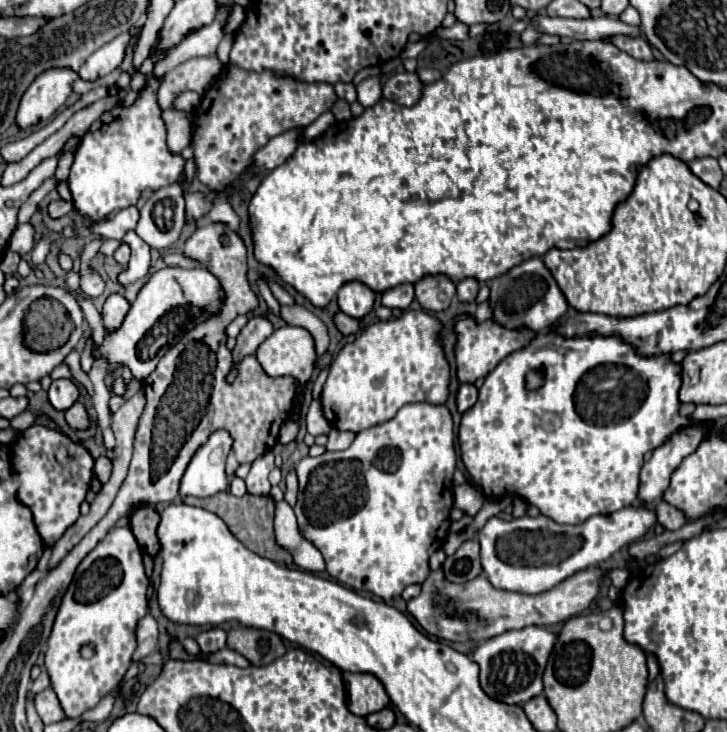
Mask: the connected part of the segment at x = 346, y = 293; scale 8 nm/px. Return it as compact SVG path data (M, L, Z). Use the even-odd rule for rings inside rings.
M350 281L350 283L344 283L344 287L340 289L338 305L340 305L342 313L360 319L372 311L374 297L376 295L368 285L364 285L360 281Z

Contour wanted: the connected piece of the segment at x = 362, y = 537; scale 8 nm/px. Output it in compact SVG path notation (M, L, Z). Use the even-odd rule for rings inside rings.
M408 403L388 423L364 429L344 451L326 451L320 457L304 457L298 467L298 503L294 513L302 535L312 541L326 561L326 571L354 591L368 591L386 601L398 597L404 587L422 583L428 575L430 555L444 545L450 529L452 473L456 469L454 424L446 405Z

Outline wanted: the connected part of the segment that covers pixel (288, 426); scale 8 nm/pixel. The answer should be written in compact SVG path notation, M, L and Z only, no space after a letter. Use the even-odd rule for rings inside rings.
M288 419L288 421L280 427L278 441L280 441L280 443L286 443L286 439L296 439L296 435L298 435L298 425L296 425L292 419Z

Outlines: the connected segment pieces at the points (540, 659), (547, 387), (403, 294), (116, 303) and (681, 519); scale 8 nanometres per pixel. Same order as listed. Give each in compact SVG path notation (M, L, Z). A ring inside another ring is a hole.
M530 625L518 631L508 631L500 637L494 637L482 643L472 655L472 659L480 665L482 689L496 701L502 701L508 705L522 705L528 699L540 695L542 693L542 671L556 643L556 635L558 633L552 633L546 627Z
M540 333L528 347L510 353L506 359L502 359L496 365L494 371L488 373L488 377L484 379L484 385L480 387L476 405L470 407L462 415L460 433L458 433L462 461L464 461L470 477L472 477L472 483L478 485L486 497L492 497L492 495L520 495L530 505L538 507L542 515L554 519L556 523L584 523L584 519L588 519L592 515L598 515L598 513L610 515L610 513L620 511L622 507L628 507L630 503L634 503L636 493L638 493L638 475L640 475L640 469L642 469L642 463L644 463L644 453L652 451L654 447L660 447L666 441L666 437L670 437L672 433L676 433L678 429L682 429L688 423L688 419L678 415L678 407L680 407L678 389L680 389L680 365L670 363L668 355L644 359L644 357L636 355L630 345L626 345L624 341L614 339L614 337L562 339L562 337L556 337L552 333L546 333L546 335ZM530 371L544 371L542 373L544 383L542 383L542 387L538 387L534 391L530 391L526 387L526 375Z
M402 283L396 285L382 295L382 305L386 307L398 307L398 309L408 309L408 305L414 299L414 285L412 283Z
M110 295L106 299L104 309L102 309L102 323L104 323L106 335L108 335L108 331L116 331L116 327L120 327L128 309L130 309L130 305L122 295Z
M658 501L658 505L656 505L656 515L658 515L658 521L660 521L668 531L678 531L678 529L686 523L686 515L684 515L680 509L676 509L676 507L672 507L672 505L664 503L664 501Z

